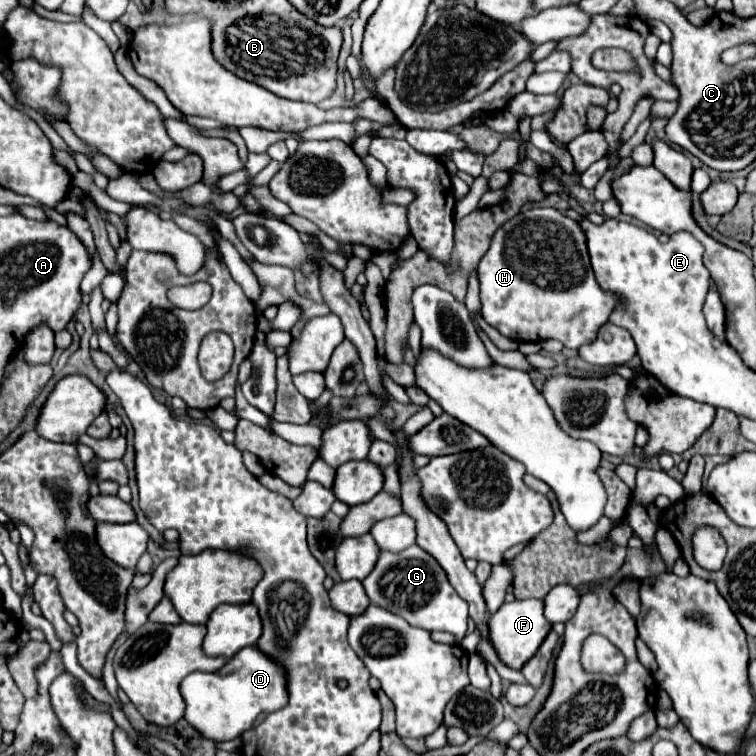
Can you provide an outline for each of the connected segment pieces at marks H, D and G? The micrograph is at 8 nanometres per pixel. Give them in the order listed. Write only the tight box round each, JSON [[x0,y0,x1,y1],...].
[[478,208,616,350],[180,646,288,742],[362,544,468,644]]

